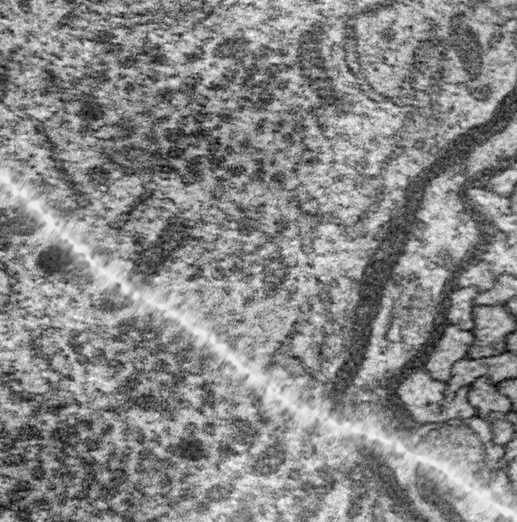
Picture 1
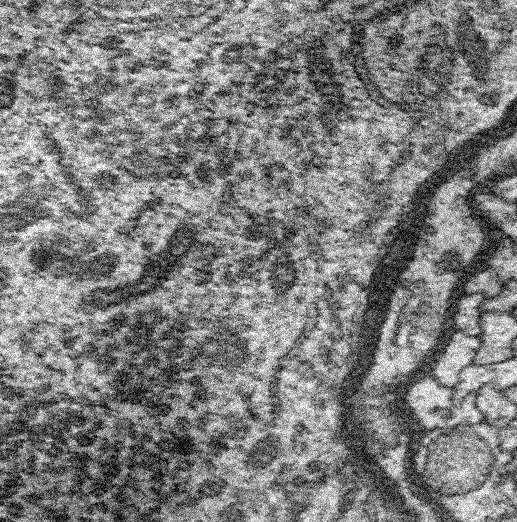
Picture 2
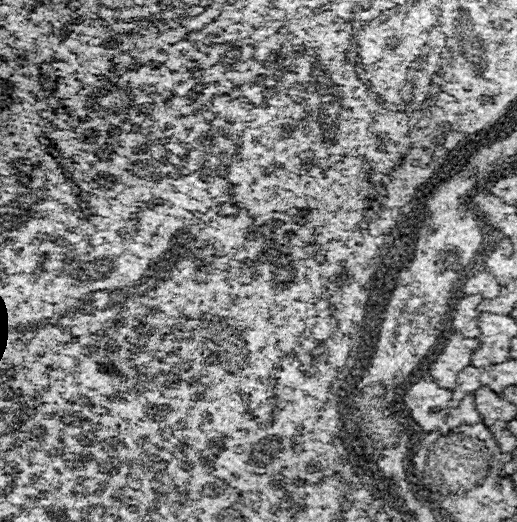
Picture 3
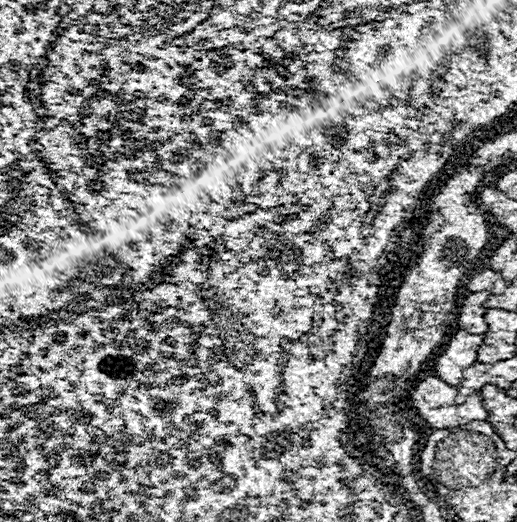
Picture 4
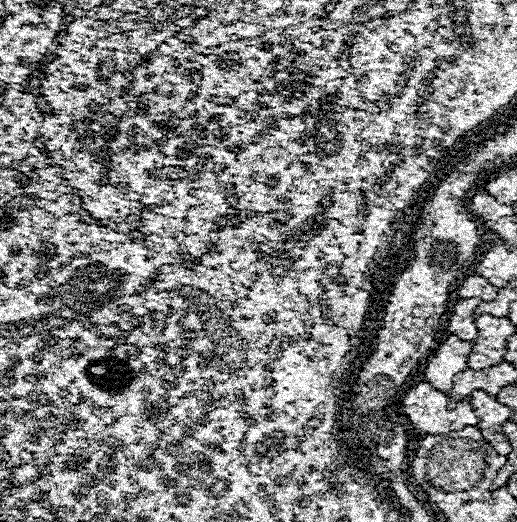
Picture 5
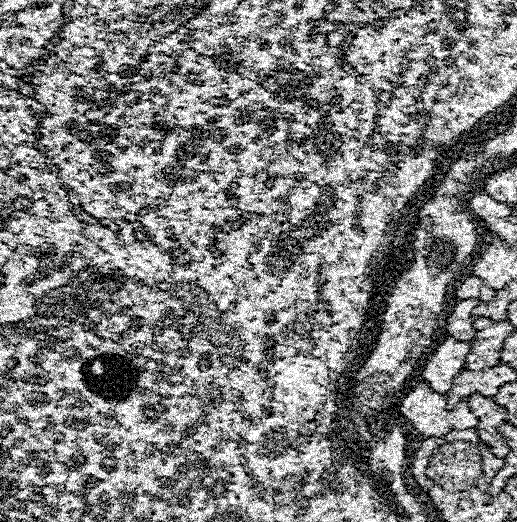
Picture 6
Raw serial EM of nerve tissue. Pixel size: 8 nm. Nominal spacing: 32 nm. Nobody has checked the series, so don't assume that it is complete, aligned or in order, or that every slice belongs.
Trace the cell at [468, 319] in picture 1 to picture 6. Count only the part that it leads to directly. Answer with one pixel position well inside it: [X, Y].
[461, 325]

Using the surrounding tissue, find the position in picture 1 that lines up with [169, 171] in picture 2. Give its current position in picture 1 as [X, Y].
[161, 166]

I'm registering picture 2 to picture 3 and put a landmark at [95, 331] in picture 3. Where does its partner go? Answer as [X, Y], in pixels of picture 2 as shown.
[95, 331]

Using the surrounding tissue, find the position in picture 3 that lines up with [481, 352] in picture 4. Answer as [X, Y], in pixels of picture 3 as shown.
[473, 357]

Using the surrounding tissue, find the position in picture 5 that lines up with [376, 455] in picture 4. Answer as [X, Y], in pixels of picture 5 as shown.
[368, 460]

